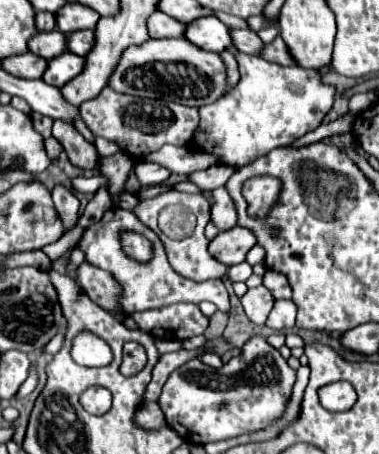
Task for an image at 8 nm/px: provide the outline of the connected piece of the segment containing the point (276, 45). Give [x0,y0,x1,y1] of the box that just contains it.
[258,35,294,65]

